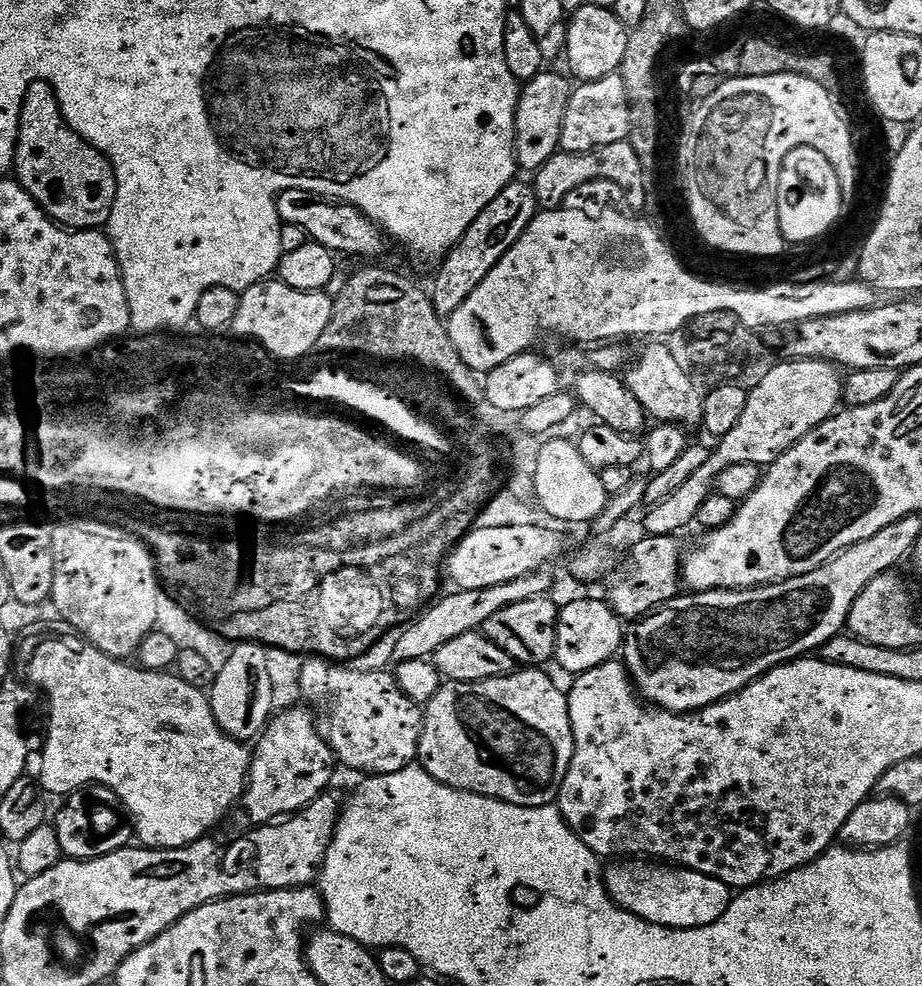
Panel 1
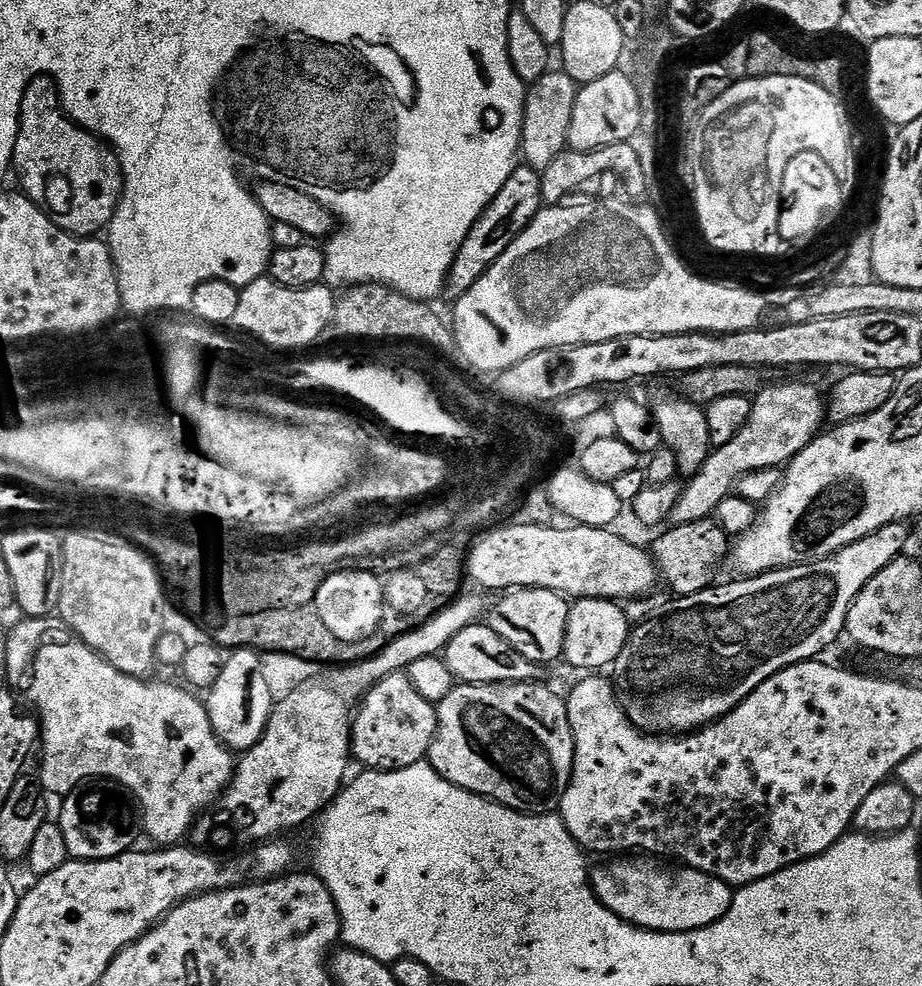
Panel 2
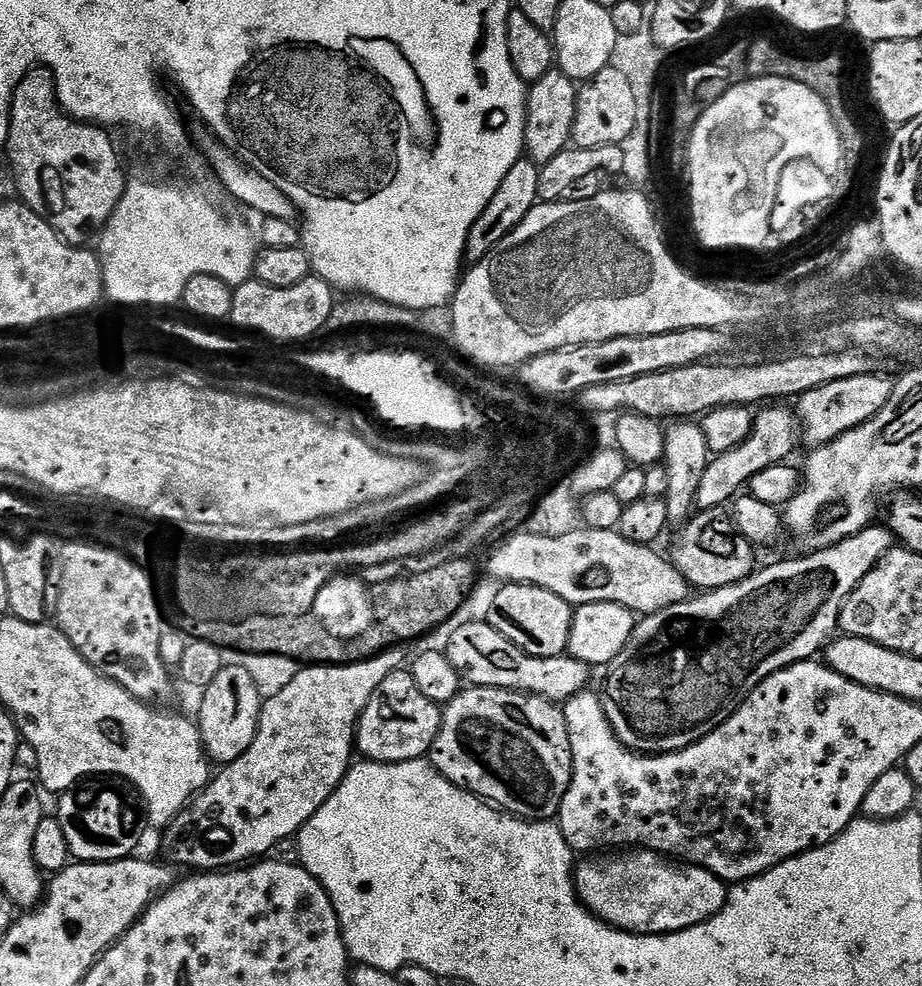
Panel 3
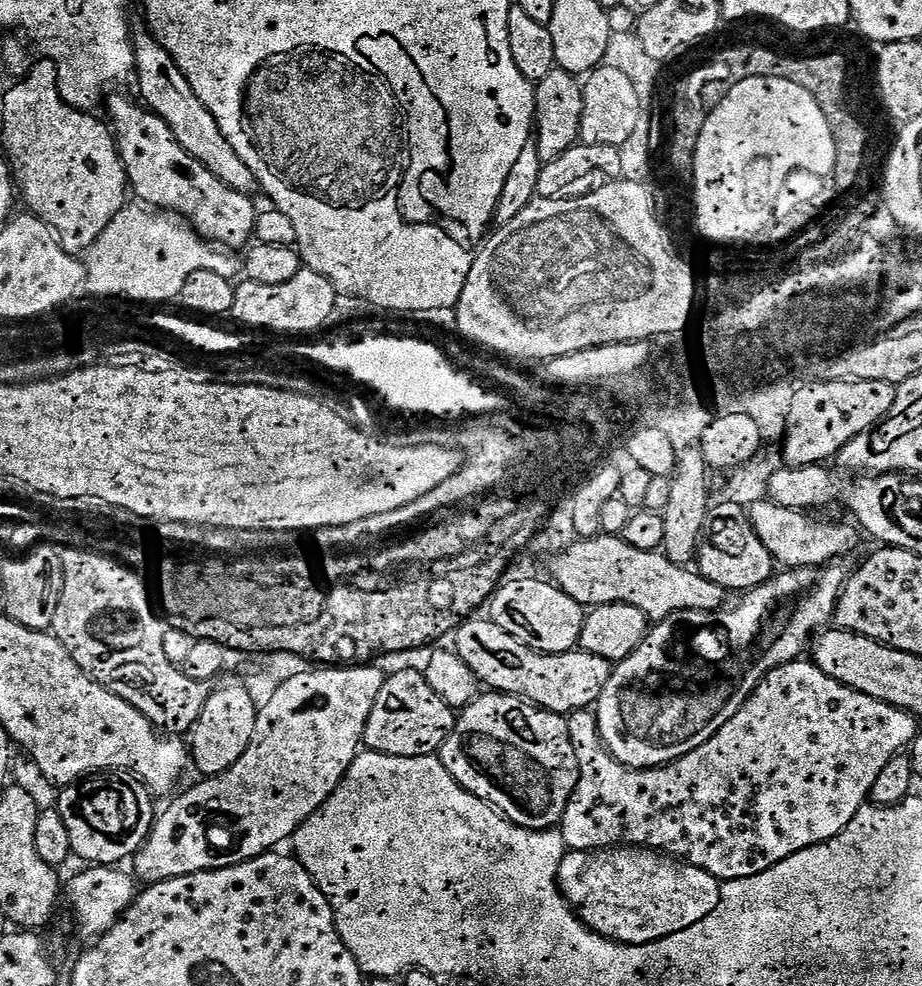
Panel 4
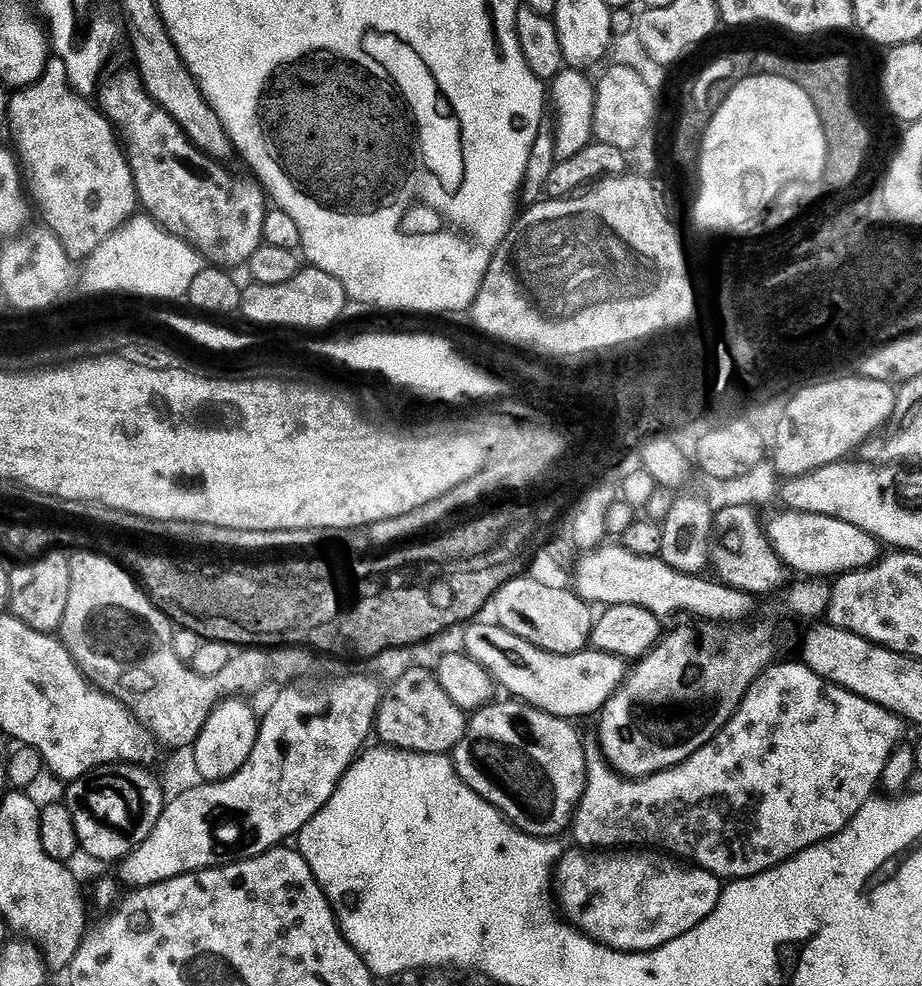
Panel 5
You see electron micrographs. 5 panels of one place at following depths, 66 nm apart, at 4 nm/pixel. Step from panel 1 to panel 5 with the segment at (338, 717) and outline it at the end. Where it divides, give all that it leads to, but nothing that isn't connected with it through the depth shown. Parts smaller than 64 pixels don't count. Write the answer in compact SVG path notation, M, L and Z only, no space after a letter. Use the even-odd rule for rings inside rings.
M431 667L412 668L393 682L389 692L387 689L383 693L374 732L377 737L380 735L379 743L389 748L443 756L462 742L468 732L468 722L465 712L454 706L450 694L442 690L442 682L438 682Z

